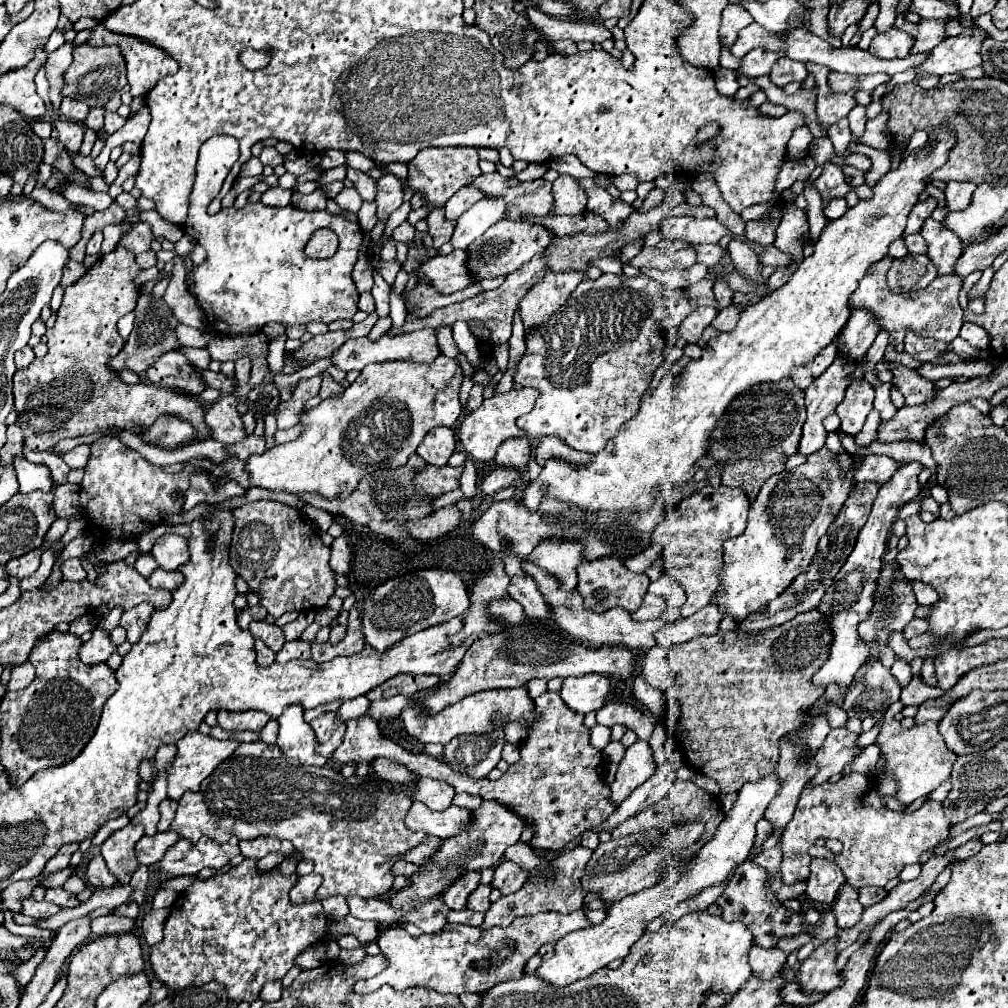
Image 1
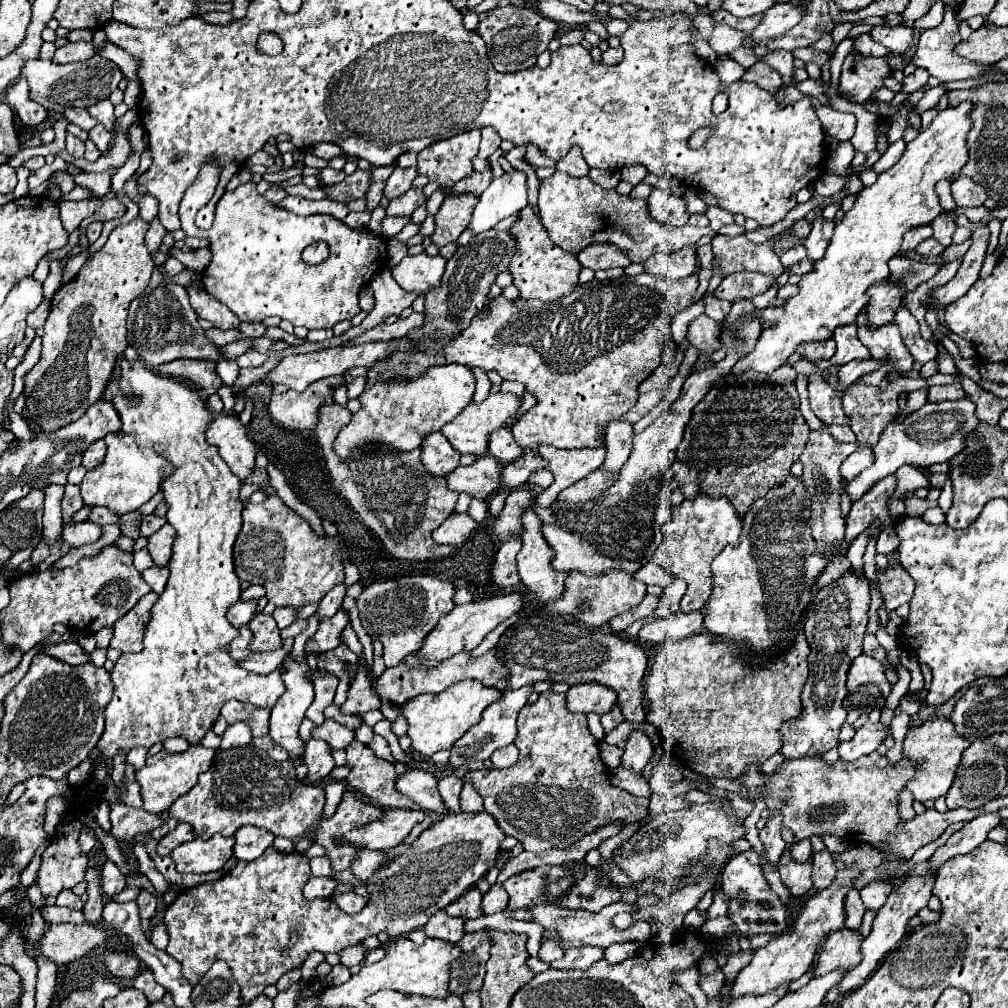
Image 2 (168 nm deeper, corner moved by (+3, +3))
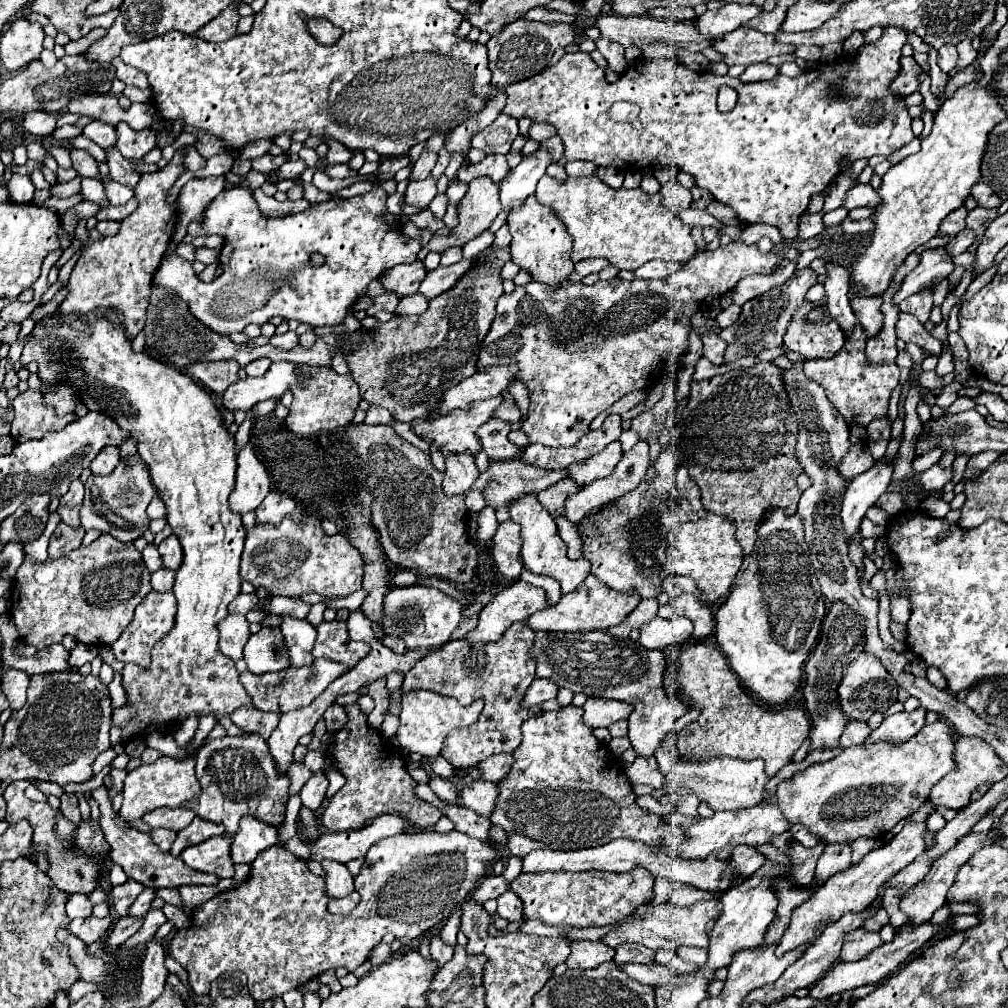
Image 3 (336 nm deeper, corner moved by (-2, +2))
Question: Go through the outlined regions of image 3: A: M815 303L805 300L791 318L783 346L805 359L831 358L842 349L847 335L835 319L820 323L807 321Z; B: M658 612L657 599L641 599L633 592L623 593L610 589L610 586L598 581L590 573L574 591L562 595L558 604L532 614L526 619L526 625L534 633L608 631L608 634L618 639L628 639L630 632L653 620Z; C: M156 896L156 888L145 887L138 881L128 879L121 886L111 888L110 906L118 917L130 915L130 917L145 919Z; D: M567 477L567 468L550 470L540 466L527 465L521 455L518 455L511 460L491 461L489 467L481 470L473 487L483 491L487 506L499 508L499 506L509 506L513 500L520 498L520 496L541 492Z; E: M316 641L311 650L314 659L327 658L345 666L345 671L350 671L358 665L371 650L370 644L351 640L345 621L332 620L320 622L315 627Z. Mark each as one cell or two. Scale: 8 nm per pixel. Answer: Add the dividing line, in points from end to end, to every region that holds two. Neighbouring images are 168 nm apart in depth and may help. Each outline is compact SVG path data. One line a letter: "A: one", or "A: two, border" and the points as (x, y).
A: one
B: two, border (641, 599), (620, 623), (611, 626), (608, 630)
C: two, border (145, 887), (135, 897), (126, 911), (127, 914)
D: one
E: one

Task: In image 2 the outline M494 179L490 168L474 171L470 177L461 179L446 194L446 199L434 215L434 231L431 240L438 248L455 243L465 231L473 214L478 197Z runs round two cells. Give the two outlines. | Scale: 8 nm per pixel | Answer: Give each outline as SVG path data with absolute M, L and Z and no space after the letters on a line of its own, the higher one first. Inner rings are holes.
M486 168L482 172L474 171L470 177L465 177L465 179L455 183L451 193L453 195L470 194L474 197L480 197L485 188L491 184L492 179L494 177L490 168Z
M446 194L446 199L434 215L434 231L431 240L438 248L455 243L465 231L473 214L478 197L470 194Z

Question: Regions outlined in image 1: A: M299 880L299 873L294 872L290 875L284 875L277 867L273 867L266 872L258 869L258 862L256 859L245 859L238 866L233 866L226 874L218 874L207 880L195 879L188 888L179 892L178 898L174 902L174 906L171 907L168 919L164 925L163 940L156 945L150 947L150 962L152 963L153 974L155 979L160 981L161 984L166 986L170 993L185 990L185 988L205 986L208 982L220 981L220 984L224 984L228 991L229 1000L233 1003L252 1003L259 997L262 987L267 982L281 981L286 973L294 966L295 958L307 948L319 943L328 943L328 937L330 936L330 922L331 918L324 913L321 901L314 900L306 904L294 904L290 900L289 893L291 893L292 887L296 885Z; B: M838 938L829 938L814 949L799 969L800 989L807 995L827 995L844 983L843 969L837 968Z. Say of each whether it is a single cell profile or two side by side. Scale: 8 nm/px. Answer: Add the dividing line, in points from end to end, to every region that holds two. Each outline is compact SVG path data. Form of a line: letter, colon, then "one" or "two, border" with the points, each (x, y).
A: one
B: one

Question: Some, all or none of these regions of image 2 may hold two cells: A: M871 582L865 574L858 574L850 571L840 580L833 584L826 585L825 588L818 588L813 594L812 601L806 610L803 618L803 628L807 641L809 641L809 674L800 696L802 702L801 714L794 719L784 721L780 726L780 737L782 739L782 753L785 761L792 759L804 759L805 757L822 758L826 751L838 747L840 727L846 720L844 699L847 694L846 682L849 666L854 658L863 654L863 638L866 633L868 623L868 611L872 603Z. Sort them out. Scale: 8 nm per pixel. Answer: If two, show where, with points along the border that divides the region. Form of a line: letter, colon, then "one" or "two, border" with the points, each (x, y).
A: one

